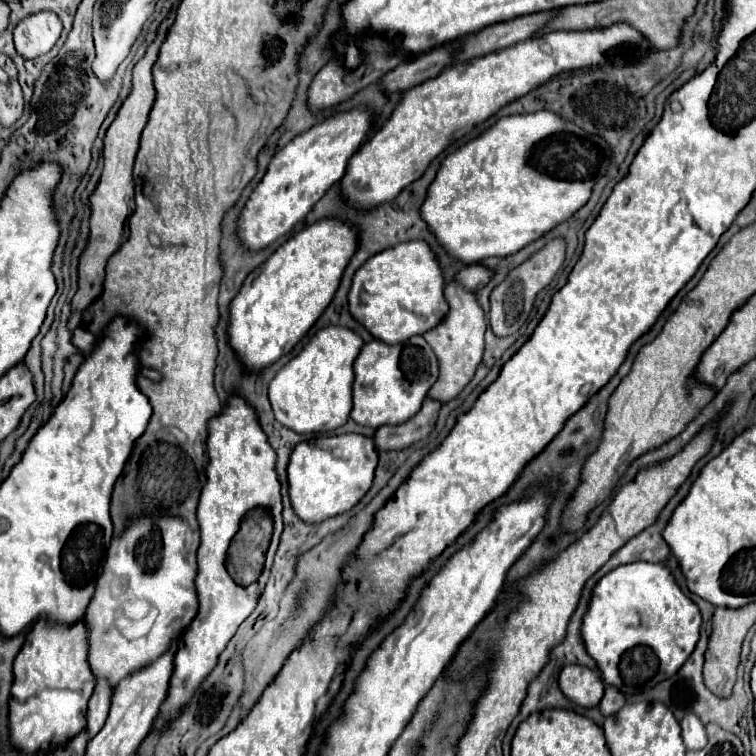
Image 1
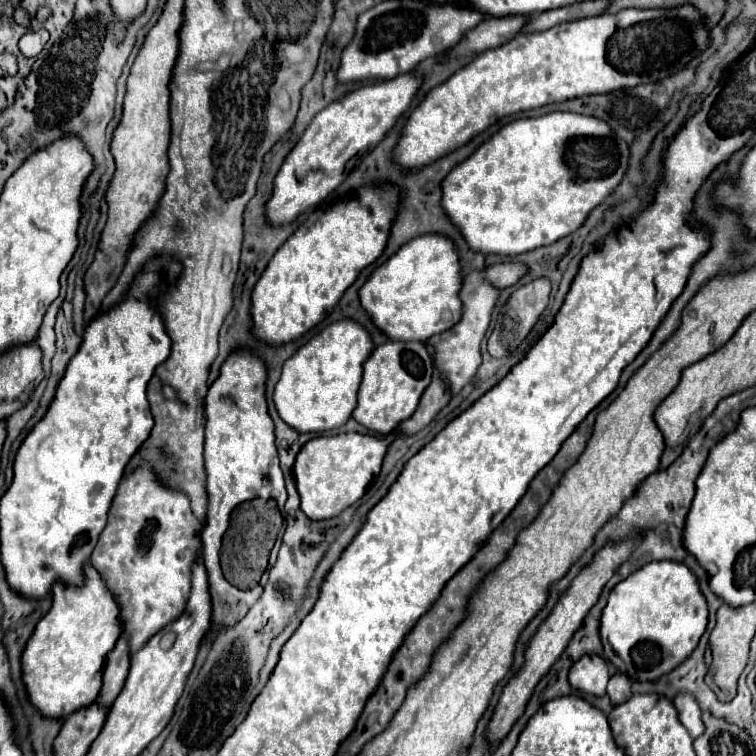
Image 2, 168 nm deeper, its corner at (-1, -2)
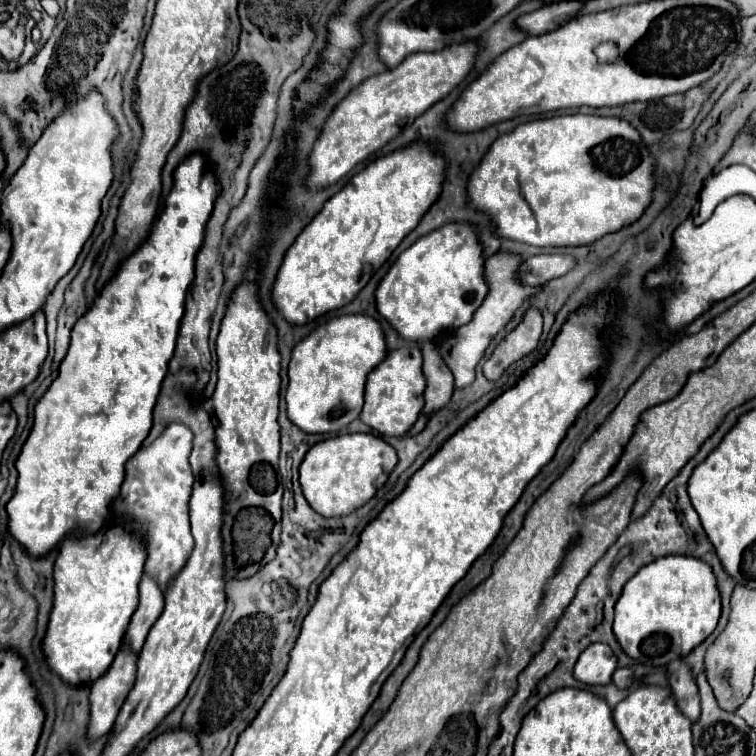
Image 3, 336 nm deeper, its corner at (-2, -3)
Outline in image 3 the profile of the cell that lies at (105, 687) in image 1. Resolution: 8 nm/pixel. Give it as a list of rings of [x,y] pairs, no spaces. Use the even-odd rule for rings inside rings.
[[[142,575],[140,581],[140,605],[132,615],[132,621],[128,625],[124,645],[128,645],[132,651],[140,651],[144,645],[144,639],[150,631],[150,627],[156,623],[164,609],[164,593],[158,587],[158,583],[150,575]]]

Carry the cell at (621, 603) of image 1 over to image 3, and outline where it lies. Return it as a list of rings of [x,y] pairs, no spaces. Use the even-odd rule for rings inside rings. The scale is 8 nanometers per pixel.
[[[666,555],[644,565],[626,583],[616,603],[614,635],[632,659],[662,667],[698,647],[716,629],[720,613],[720,591],[712,567],[702,559]]]

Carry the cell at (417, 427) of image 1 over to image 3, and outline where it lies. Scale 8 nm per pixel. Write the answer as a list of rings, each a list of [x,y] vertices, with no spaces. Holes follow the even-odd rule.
[[[432,341],[422,343],[420,351],[422,351],[422,359],[424,359],[422,369],[424,369],[424,375],[428,381],[428,387],[424,391],[426,405],[424,405],[422,413],[432,415],[434,411],[442,409],[450,401],[450,397],[454,393],[454,377],[450,375],[450,369],[442,361],[442,357]]]

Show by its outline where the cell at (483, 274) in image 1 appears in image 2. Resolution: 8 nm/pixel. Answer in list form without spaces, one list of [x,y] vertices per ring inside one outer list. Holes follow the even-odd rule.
[[[505,262],[505,264],[495,264],[495,266],[487,266],[483,270],[485,280],[489,280],[495,288],[509,288],[513,286],[523,274],[525,274],[525,266],[519,262]]]

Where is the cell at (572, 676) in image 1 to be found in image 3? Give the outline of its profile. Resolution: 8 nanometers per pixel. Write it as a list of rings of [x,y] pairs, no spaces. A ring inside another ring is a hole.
[[[592,643],[582,651],[574,667],[574,677],[586,685],[606,685],[616,671],[618,659],[606,643]]]

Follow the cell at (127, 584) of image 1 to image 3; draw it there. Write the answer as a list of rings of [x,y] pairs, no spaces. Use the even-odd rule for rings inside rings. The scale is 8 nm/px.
[[[170,423],[158,439],[148,447],[142,447],[126,463],[126,479],[120,495],[116,497],[112,511],[118,521],[128,521],[134,531],[140,531],[148,541],[148,559],[144,573],[154,575],[158,585],[166,591],[170,579],[184,567],[194,539],[190,533],[188,499],[194,483],[194,473],[188,463],[192,451],[192,431],[182,423]]]

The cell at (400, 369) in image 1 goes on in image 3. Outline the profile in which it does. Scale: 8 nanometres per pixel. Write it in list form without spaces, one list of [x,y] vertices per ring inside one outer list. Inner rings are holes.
[[[402,347],[390,351],[386,359],[368,375],[366,393],[364,393],[364,409],[360,419],[376,429],[380,435],[406,435],[416,423],[424,399],[422,393],[426,389],[426,379],[422,375],[422,353],[418,347]]]

